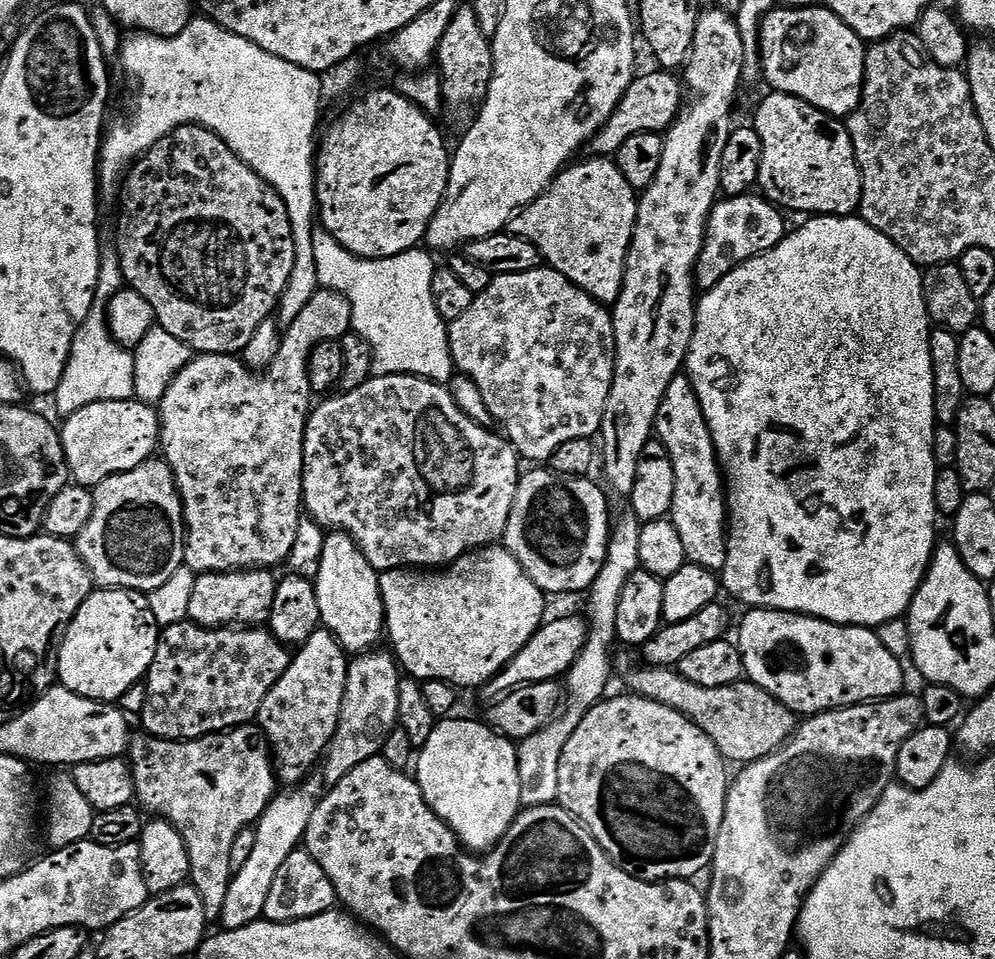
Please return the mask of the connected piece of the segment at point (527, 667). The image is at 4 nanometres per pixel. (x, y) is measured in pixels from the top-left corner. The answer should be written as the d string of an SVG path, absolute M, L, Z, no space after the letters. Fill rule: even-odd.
M583 615L560 616L557 620L549 619L540 625L540 628L518 654L487 684L483 685L485 701L492 702L516 688L525 684L541 684L547 680L559 681L569 670L576 659L579 658L584 643L587 642L589 625Z

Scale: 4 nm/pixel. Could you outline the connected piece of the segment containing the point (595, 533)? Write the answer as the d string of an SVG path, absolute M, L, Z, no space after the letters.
M544 466L533 468L536 468L533 472L525 471L521 475L514 506L510 510L510 522L504 531L503 547L507 548L510 554L514 554L514 558L518 558L522 570L545 594L552 595L553 592L554 595L560 596L563 592L587 593L598 578L607 558L610 537L609 497L599 483L595 484L595 479L560 476Z

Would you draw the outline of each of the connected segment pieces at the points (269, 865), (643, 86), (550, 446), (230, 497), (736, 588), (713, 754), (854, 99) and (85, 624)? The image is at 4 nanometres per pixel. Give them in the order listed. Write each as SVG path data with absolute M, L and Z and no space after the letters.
M380 651L359 653L348 665L346 690L342 694L342 710L338 714L338 726L334 730L334 738L328 743L326 759L322 764L326 783L323 784L320 780L308 778L299 786L293 787L291 790L284 790L288 792L281 791L272 797L268 803L268 809L256 821L254 850L250 850L250 858L246 858L246 863L233 871L230 890L226 890L226 903L222 905L222 914L219 918L219 923L225 929L242 930L242 926L250 926L255 920L263 917L266 910L266 898L270 895L270 886L274 886L274 878L278 875L282 862L286 862L286 858L290 858L290 854L301 847L306 834L306 826L314 814L316 803L320 801L320 797L326 791L326 785L336 784L342 778L346 778L346 774L350 774L350 770L354 770L354 766L366 762L372 756L381 755L386 746L386 738L390 738L392 731L398 727L398 686L402 679L402 669L391 651Z
M655 70L645 76L637 75L632 85L626 90L622 102L610 114L606 126L596 132L596 137L590 141L591 155L596 158L615 157L616 151L626 142L626 138L634 138L634 134L643 132L667 133L680 115L682 105L686 100L686 88L681 77L672 70Z
M551 266L526 270L522 274L493 275L490 286L486 286L486 290L477 292L474 302L470 302L470 310L466 310L462 318L448 324L448 341L455 371L461 376L470 377L474 386L482 390L482 402L486 402L486 410L490 410L492 419L497 425L500 423L504 427L503 435L525 461L551 461L554 450L558 450L558 446L563 446L566 442L574 442L574 438L595 437L595 432L597 435L603 429L604 411L606 402L610 398L616 369L616 339L614 338L612 314L605 305L598 303L593 296L586 294L578 286L574 286L570 278L558 274Z
M320 288L306 302L302 314L294 318L292 324L287 325L283 333L278 354L274 354L274 362L270 362L268 368L259 374L253 374L243 359L235 355L210 356L207 354L197 355L192 358L179 374L170 382L164 397L158 403L160 414L160 447L162 459L170 466L170 470L176 479L176 489L180 495L180 501L184 507L184 564L191 572L203 574L206 572L239 572L250 568L262 568L272 570L275 564L284 564L294 545L297 537L299 522L304 508L304 435L308 429L308 418L312 415L314 407L314 393L308 377L308 363L310 354L318 342L327 340L340 341L352 332L352 304L337 292L334 288Z
M813 215L797 232L789 231L784 241L774 250L748 260L742 266L730 270L718 286L699 297L696 306L696 325L694 334L690 338L688 359L686 361L686 375L698 394L698 402L702 406L702 414L706 418L706 426L710 426L712 441L716 447L716 459L720 461L722 475L726 481L726 535L728 537L728 553L726 566L722 573L722 588L729 592L736 600L748 604L752 608L772 608L776 612L798 612L806 616L816 616L819 620L829 620L831 624L846 624L861 628L875 629L882 622L899 620L907 613L912 605L914 594L924 581L928 572L928 563L932 560L932 553L936 550L936 520L938 513L934 502L934 482L936 481L936 459L934 458L934 434L937 430L936 411L934 410L934 370L930 362L930 321L928 307L924 297L924 272L921 265L915 264L899 246L886 234L874 230L874 226L860 219L859 215L851 216L822 216Z
M635 694L628 696L616 696L604 698L596 703L592 709L582 718L574 734L570 736L565 749L562 750L561 762L558 763L558 788L557 801L561 808L566 809L571 816L576 817L581 824L587 828L589 834L593 836L602 846L602 850L616 865L626 874L630 874L639 880L651 880L653 882L663 882L665 880L687 880L691 881L692 876L696 876L700 871L707 869L714 859L714 850L716 849L716 839L722 826L724 817L724 807L730 787L730 772L726 767L726 761L720 755L718 746L706 738L690 718L678 714L678 710L670 710L670 706L662 706L658 702L650 702L646 698Z
M827 6L773 7L760 28L762 76L777 92L802 98L828 116L847 118L860 105L864 89L865 41Z
M106 588L93 591L82 602L78 614L68 623L64 641L60 643L58 680L66 690L82 698L118 702L134 685L147 677L154 662L154 650L158 650L162 629L150 611L150 602L143 592L130 592L126 588Z

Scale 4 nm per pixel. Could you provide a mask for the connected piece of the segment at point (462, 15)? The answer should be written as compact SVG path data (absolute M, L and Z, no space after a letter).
M462 6L446 26L446 34L442 34L442 42L438 42L438 50L434 57L435 67L440 78L440 94L443 107L448 108L454 123L460 130L467 129L476 118L480 105L488 97L490 82L494 74L494 54L492 41L482 34L482 26L478 23L478 14L471 6Z

